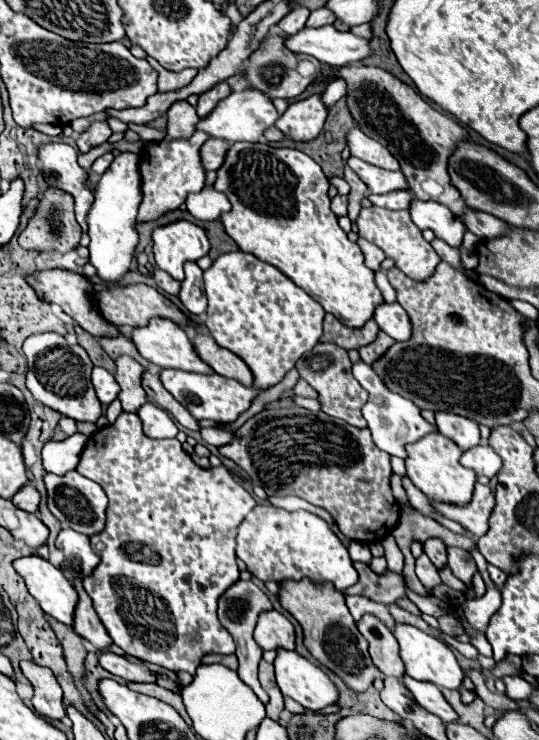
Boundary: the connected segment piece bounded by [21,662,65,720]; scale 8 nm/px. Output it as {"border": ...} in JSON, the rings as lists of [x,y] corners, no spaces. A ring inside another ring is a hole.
{"border":[[[21,662],[23,674],[35,688],[33,708],[51,720],[65,718],[65,706],[61,702],[61,686],[57,684],[53,672],[49,668],[37,666],[35,662]]]}

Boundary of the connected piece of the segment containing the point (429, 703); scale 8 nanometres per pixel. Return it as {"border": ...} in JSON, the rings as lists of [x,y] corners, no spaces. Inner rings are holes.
{"border":[[[405,676],[403,684],[413,692],[415,700],[425,710],[429,710],[431,714],[439,716],[445,724],[451,724],[451,722],[457,722],[459,720],[457,712],[449,706],[449,702],[443,698],[441,690],[435,684],[431,684],[431,682],[419,682],[419,680],[413,680],[411,676]]]}

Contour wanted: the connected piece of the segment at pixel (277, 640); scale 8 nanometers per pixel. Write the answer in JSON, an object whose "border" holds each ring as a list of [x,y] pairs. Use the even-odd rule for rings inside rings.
{"border":[[[277,610],[263,612],[259,616],[253,638],[263,650],[295,650],[295,628]]]}

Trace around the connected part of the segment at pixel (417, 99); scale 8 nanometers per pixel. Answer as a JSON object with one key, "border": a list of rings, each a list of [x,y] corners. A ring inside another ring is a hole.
{"border":[[[327,64],[323,66],[321,74],[313,80],[313,84],[335,78],[343,78],[347,82],[347,108],[353,120],[369,138],[389,148],[389,152],[401,164],[401,172],[405,174],[409,188],[417,192],[417,198],[437,200],[445,204],[455,216],[461,216],[467,210],[467,206],[457,188],[453,188],[449,182],[447,158],[449,152],[461,140],[467,138],[467,132],[451,116],[445,116],[443,112],[429,106],[409,84],[401,82],[397,76],[393,76],[383,68],[363,64],[331,68]],[[423,192],[426,198],[423,198]]]}

